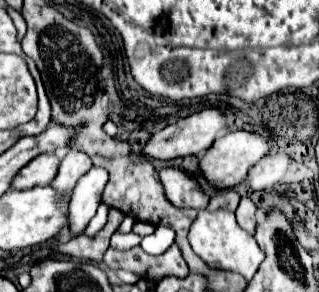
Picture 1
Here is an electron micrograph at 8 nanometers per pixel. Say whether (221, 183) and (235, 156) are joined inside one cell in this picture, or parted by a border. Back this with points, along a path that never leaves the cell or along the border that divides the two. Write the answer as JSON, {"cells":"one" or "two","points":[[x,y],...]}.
{"cells":"one","points":[[226,170]]}

